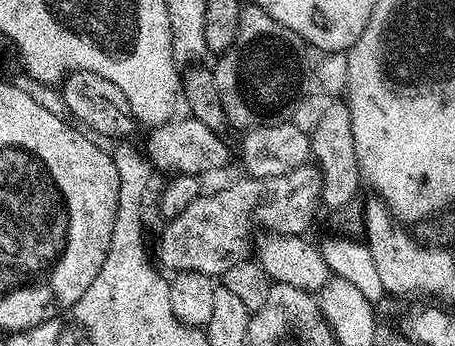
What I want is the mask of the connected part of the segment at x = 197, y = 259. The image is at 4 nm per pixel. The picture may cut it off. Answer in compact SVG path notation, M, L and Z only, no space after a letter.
M308 163L297 167L297 171L289 171L289 175L277 175L276 177L253 177L250 175L243 175L240 181L235 181L232 185L227 185L224 189L219 189L216 193L204 192L197 199L193 199L190 207L185 207L185 211L181 211L181 215L170 218L166 222L167 225L163 229L163 234L159 237L159 257L157 253L157 261L164 270L171 269L172 274L176 273L204 273L206 277L212 279L222 278L225 271L229 271L229 267L233 267L236 261L244 260L248 256L247 253L247 227L251 221L255 225L260 225L263 231L267 233L284 233L285 235L303 235L308 231L307 227L310 225L311 220L315 217L315 212L321 209L321 187L323 186L323 176L319 173L319 166L314 163Z

